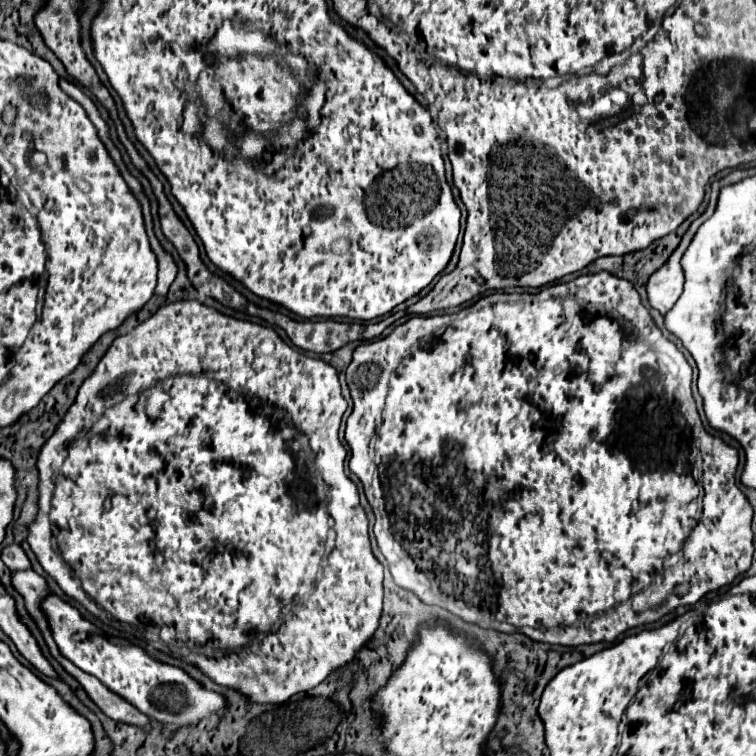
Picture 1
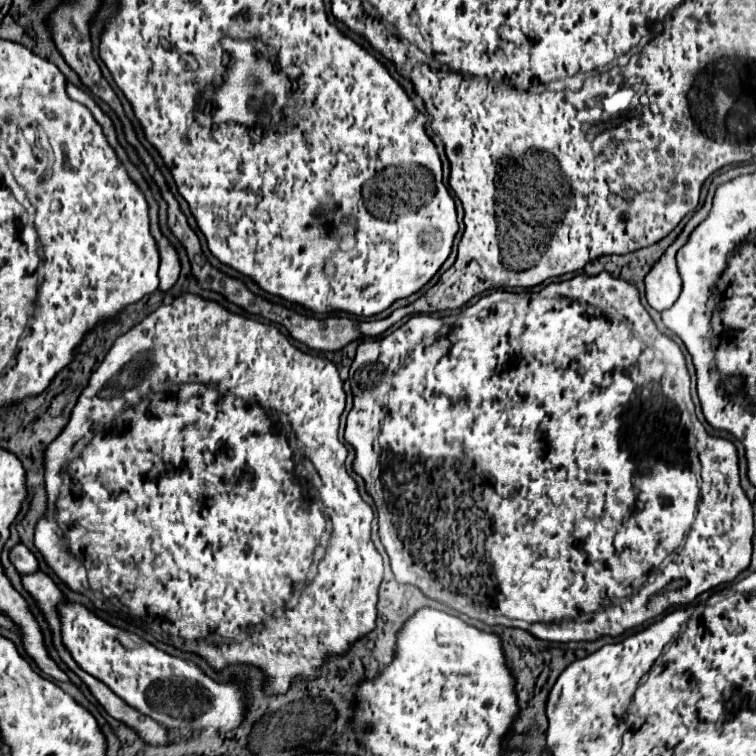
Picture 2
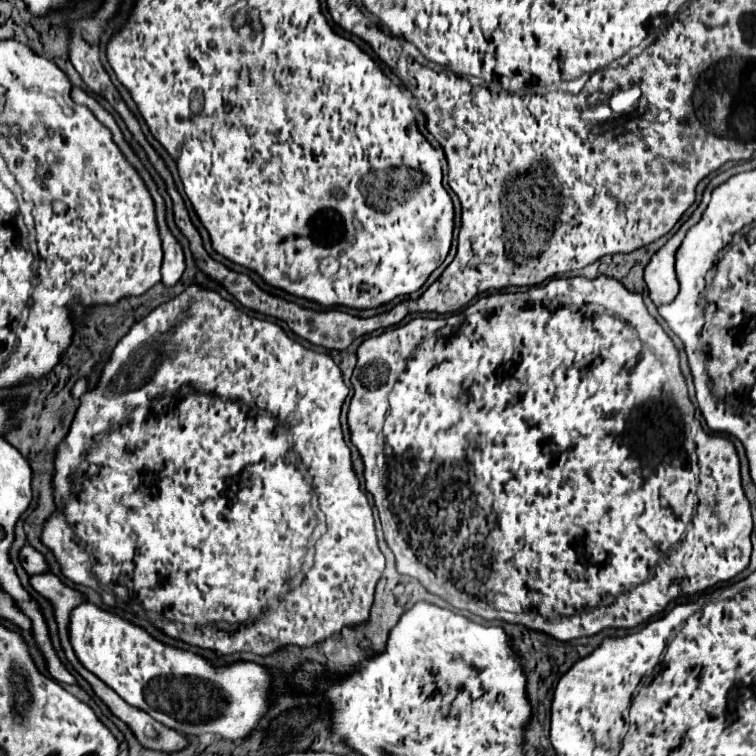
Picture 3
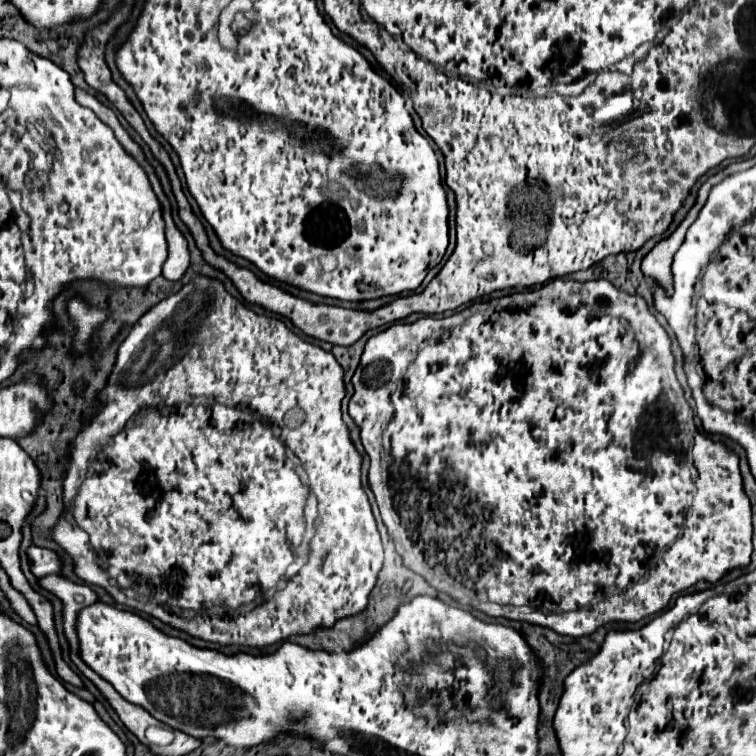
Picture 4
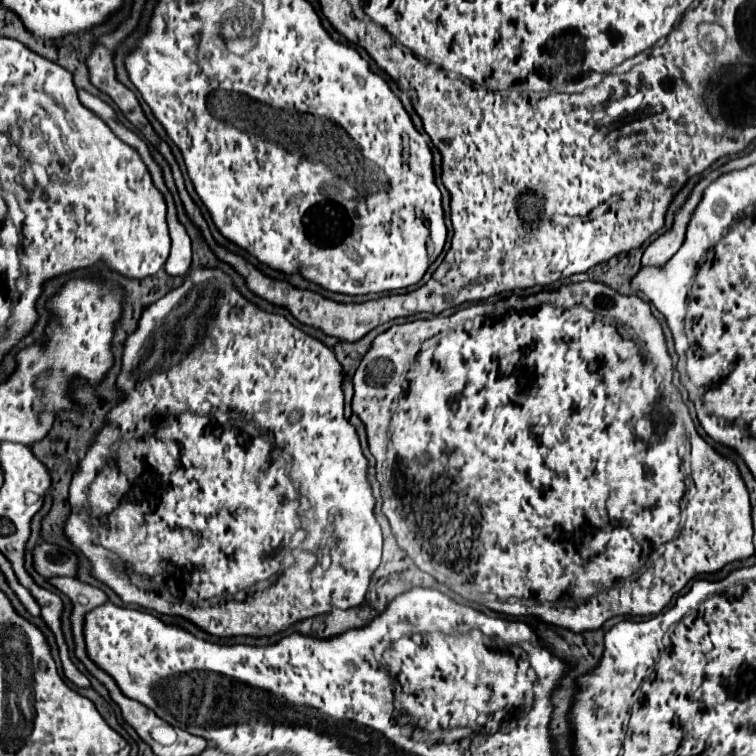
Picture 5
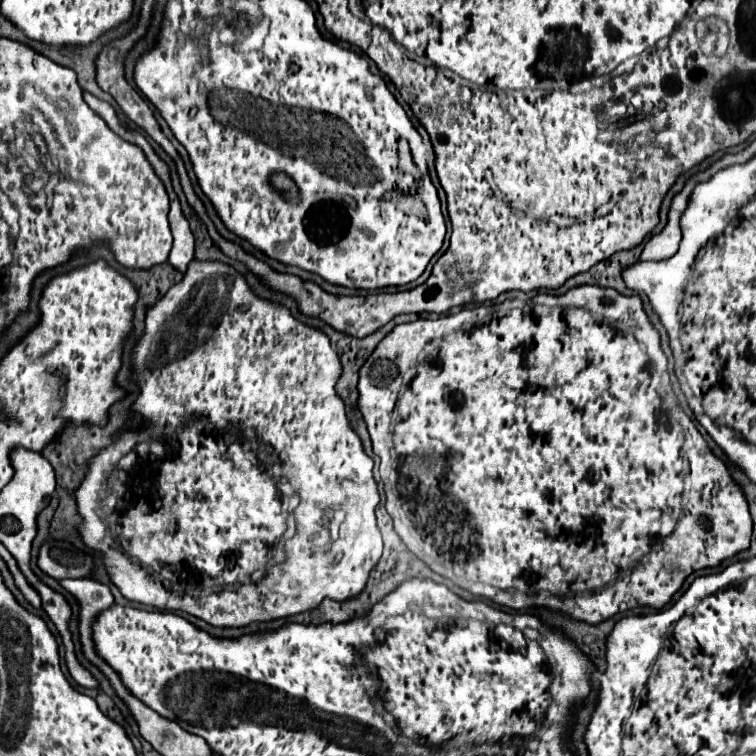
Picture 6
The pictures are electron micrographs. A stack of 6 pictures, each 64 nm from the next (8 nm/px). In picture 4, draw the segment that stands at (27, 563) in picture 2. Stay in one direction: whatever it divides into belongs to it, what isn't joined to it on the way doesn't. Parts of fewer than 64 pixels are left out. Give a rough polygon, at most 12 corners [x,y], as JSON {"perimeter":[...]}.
{"perimeter":[[30,546],[30,572],[36,578],[60,574],[56,552]]}

